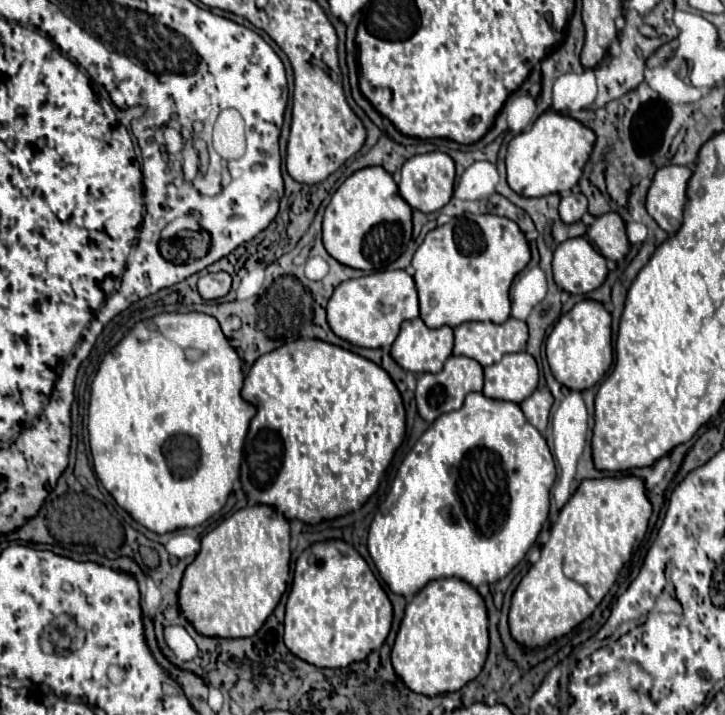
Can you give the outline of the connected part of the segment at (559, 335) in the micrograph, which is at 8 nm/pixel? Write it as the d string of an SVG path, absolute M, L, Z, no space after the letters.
M593 299L575 303L575 307L555 323L547 337L547 361L555 379L573 391L583 391L599 383L613 363L609 311Z

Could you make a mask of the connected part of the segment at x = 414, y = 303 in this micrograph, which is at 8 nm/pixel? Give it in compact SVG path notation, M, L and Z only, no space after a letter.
M379 271L337 285L327 303L327 321L333 333L357 347L391 347L401 323L419 315L419 299L413 277L403 271Z

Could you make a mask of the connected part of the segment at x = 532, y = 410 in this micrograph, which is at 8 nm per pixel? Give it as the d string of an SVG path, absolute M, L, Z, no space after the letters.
M537 389L527 399L521 401L521 409L523 409L527 421L541 433L547 429L551 405L553 405L553 395L549 389Z

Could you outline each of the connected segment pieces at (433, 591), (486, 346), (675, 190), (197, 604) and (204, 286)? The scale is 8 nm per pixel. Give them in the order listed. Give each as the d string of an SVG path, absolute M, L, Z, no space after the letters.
M445 577L445 579L435 579L429 581L407 605L405 617L401 621L393 651L391 651L391 661L395 673L403 679L403 683L413 689L415 693L421 695L439 695L447 691L457 691L461 689L467 681L475 679L489 653L489 633L487 633L487 605L485 599L479 595L475 587L471 587L463 579L455 577Z
M515 317L505 323L469 321L455 327L453 355L465 355L483 367L499 361L505 353L521 351L527 343L527 325Z
M665 165L661 167L647 193L647 213L657 221L661 229L669 235L679 231L683 221L685 187L691 177L691 169L685 165Z
M269 505L239 509L201 539L201 551L185 569L179 609L207 637L251 637L277 607L289 581L289 521Z
M225 271L207 273L199 279L199 293L203 299L219 299L231 289L231 275Z

